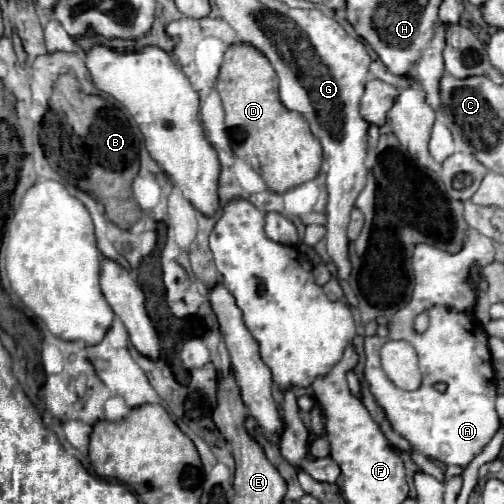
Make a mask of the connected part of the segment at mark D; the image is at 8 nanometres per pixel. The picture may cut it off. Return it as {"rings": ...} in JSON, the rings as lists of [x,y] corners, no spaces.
{"rings":[[[248,44],[230,46],[224,54],[216,90],[224,104],[226,128],[232,138],[232,148],[234,148],[236,156],[240,156],[244,162],[248,162],[264,178],[266,186],[272,192],[286,192],[294,186],[300,186],[300,184],[316,178],[316,174],[320,172],[320,166],[322,166],[320,142],[316,140],[316,136],[312,136],[304,116],[284,108],[284,104],[280,102],[278,92],[276,92],[276,72],[274,72],[272,64],[268,64],[268,58],[262,52],[256,52],[256,48],[252,48]]]}

